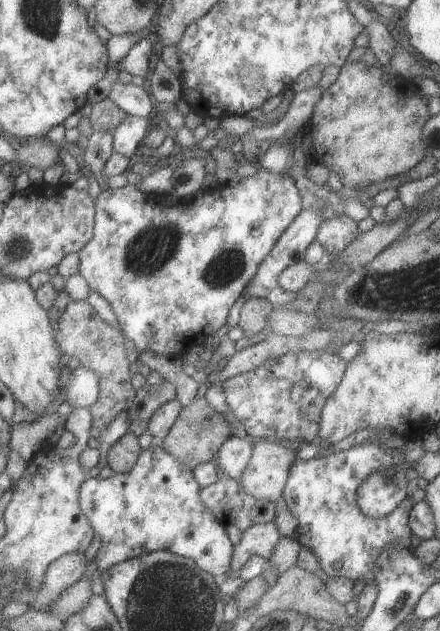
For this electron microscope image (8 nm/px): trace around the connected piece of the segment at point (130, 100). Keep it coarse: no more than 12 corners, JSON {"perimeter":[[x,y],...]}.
{"perimeter":[[116,80],[108,98],[128,115],[149,118],[151,95]]}

